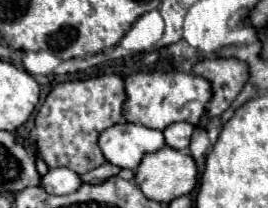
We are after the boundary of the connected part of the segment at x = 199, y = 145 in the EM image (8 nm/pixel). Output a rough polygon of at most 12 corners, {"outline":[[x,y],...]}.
{"outline":[[195,127],[189,143],[193,159],[203,157],[211,143],[203,127]]}

